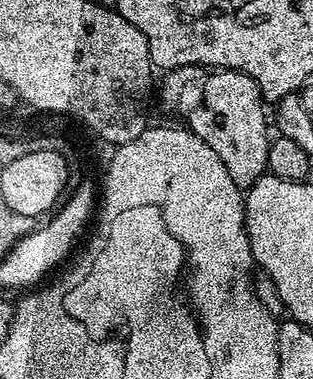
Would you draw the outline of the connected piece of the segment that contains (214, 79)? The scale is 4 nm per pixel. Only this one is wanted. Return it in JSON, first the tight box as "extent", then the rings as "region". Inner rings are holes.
{"extent":[190,68,273,190],"region":[[[231,68],[215,70],[206,77],[203,86],[203,102],[196,108],[190,109],[191,124],[190,135],[201,138],[203,144],[211,147],[211,152],[217,154],[221,162],[225,162],[225,170],[229,170],[229,178],[237,182],[240,190],[252,188],[267,172],[269,162],[269,146],[273,139],[272,133],[267,133],[269,128],[269,112],[265,109],[263,91],[257,86],[257,82],[244,72],[234,72]]]}

